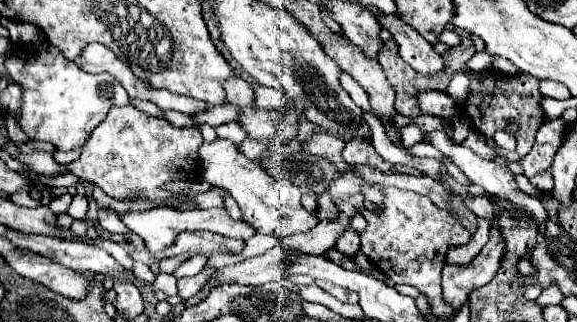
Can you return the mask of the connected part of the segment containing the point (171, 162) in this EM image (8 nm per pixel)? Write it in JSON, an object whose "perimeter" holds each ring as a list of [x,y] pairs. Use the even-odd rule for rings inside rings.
{"perimeter":[[[133,105],[125,107],[111,107],[107,113],[105,121],[101,121],[95,131],[91,133],[89,141],[83,145],[81,159],[69,163],[69,165],[59,165],[55,163],[51,153],[31,153],[31,155],[17,155],[17,159],[27,165],[31,171],[37,175],[47,175],[55,177],[63,171],[69,171],[77,175],[81,181],[91,181],[97,183],[107,195],[115,199],[123,199],[131,191],[143,191],[145,199],[149,201],[165,201],[168,207],[189,210],[194,208],[209,209],[213,207],[224,207],[224,199],[229,196],[229,192],[221,187],[213,187],[209,193],[188,196],[188,202],[178,201],[179,195],[163,191],[161,185],[173,179],[193,179],[199,177],[199,167],[197,167],[197,151],[199,145],[203,143],[199,127],[175,127],[167,119],[161,117],[149,117],[135,109]],[[175,198],[170,203],[169,199]]]}

